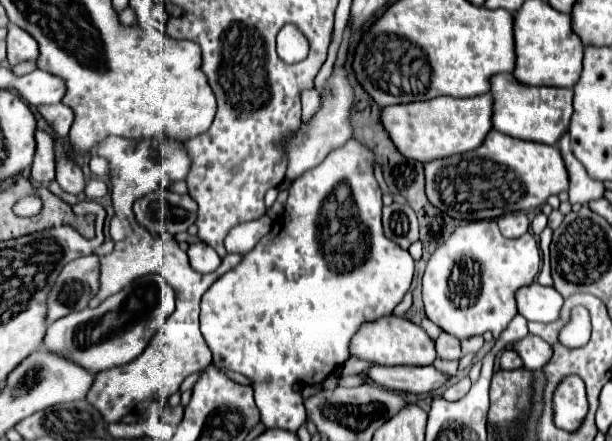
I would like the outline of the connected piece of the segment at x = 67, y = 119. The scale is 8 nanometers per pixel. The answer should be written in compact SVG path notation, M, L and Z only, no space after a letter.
M52 104L52 106L40 106L40 114L46 118L46 122L54 128L54 132L62 138L68 138L70 126L74 122L74 112L66 104Z

